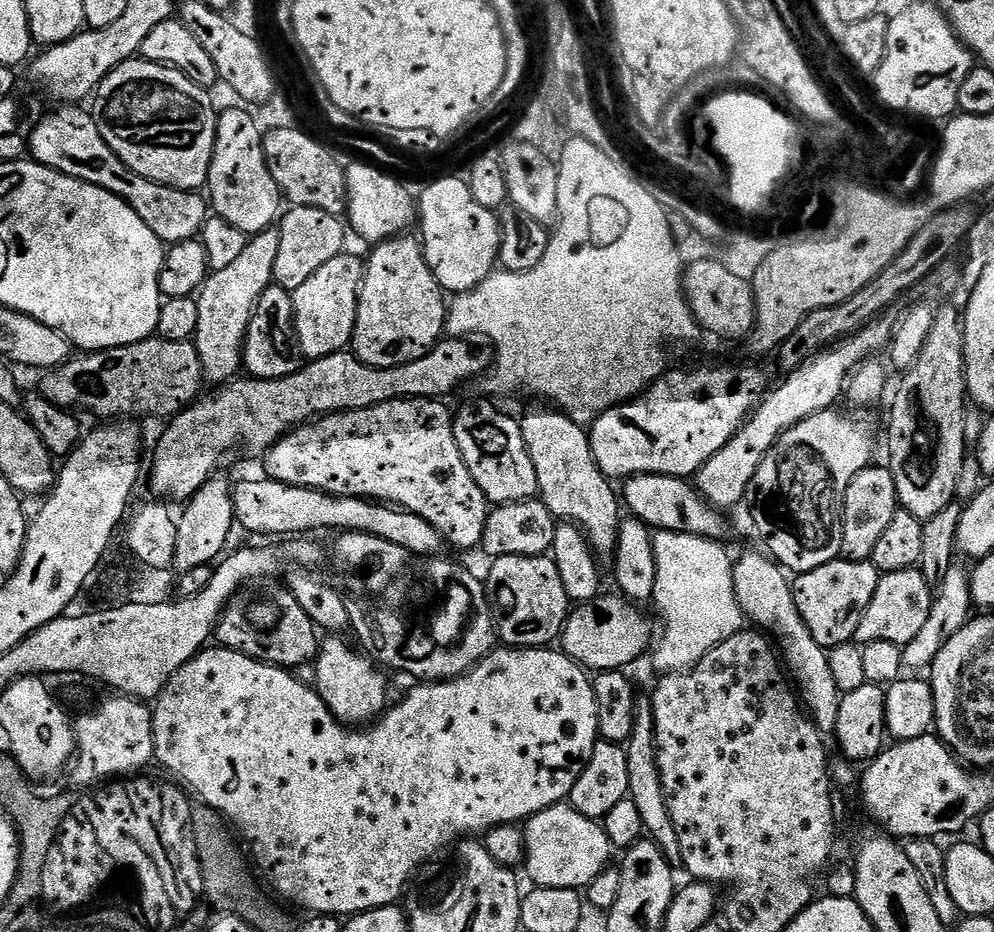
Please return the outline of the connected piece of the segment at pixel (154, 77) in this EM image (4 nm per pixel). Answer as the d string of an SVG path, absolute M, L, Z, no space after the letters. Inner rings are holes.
M133 58L118 65L100 83L91 101L93 104L90 104L90 111L102 138L127 168L147 180L190 192L203 189L207 185L214 154L218 108L212 105L208 95L205 89L199 88L189 76L182 74L177 68L155 64L143 58Z

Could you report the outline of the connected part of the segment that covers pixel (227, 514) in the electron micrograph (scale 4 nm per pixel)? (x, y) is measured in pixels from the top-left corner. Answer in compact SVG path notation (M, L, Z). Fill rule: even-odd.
M223 474L211 476L183 508L184 517L176 520L176 549L171 563L171 567L177 568L180 574L194 570L194 566L211 565L225 551L223 548L228 544L228 535L234 529L232 497L227 478Z

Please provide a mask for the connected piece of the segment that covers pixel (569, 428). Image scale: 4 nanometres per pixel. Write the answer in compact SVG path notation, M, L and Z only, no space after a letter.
M548 406L540 407L544 408L526 413L524 420L519 421L530 462L534 462L538 474L539 499L544 501L557 521L575 524L588 537L588 545L592 547L592 554L601 569L611 569L616 558L616 531L620 529L622 519L617 489L616 492L612 489L613 481L604 476L594 462L588 432L563 412Z

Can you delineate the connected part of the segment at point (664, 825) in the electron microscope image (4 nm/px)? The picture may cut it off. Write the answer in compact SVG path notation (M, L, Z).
M637 695L634 730L628 739L626 751L628 754L626 766L629 767L630 772L628 795L634 802L634 806L638 806L638 814L642 818L642 826L647 839L659 846L668 864L679 865L682 861L680 839L678 838L678 830L670 818L670 810L666 806L664 791L660 782L660 771L656 762L656 727L652 713L652 701L647 695Z

